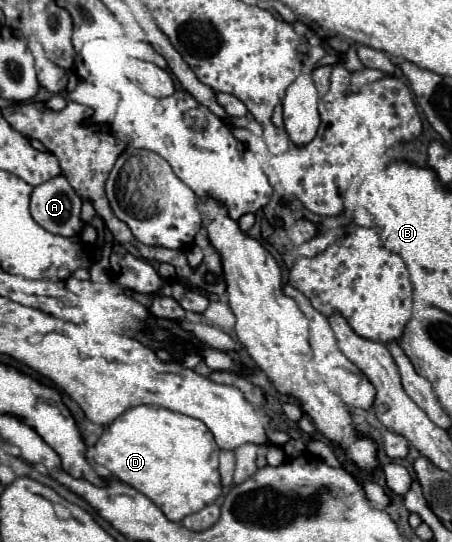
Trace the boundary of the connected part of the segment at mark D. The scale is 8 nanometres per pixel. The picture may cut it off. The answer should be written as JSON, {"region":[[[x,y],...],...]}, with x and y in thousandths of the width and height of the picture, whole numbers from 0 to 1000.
{"region":[[[296,749],[235,786],[217,808],[208,849],[265,889],[327,915],[381,963],[447,941],[491,911],[482,871],[487,827],[447,775],[354,749]]]}

